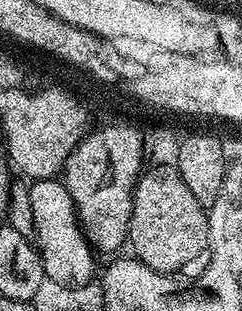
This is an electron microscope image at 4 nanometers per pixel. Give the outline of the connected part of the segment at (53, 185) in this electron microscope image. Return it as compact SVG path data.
M59 179L34 180L29 187L30 205L34 216L34 243L44 264L44 275L49 281L64 288L84 288L96 272L94 249L76 215L76 207Z

